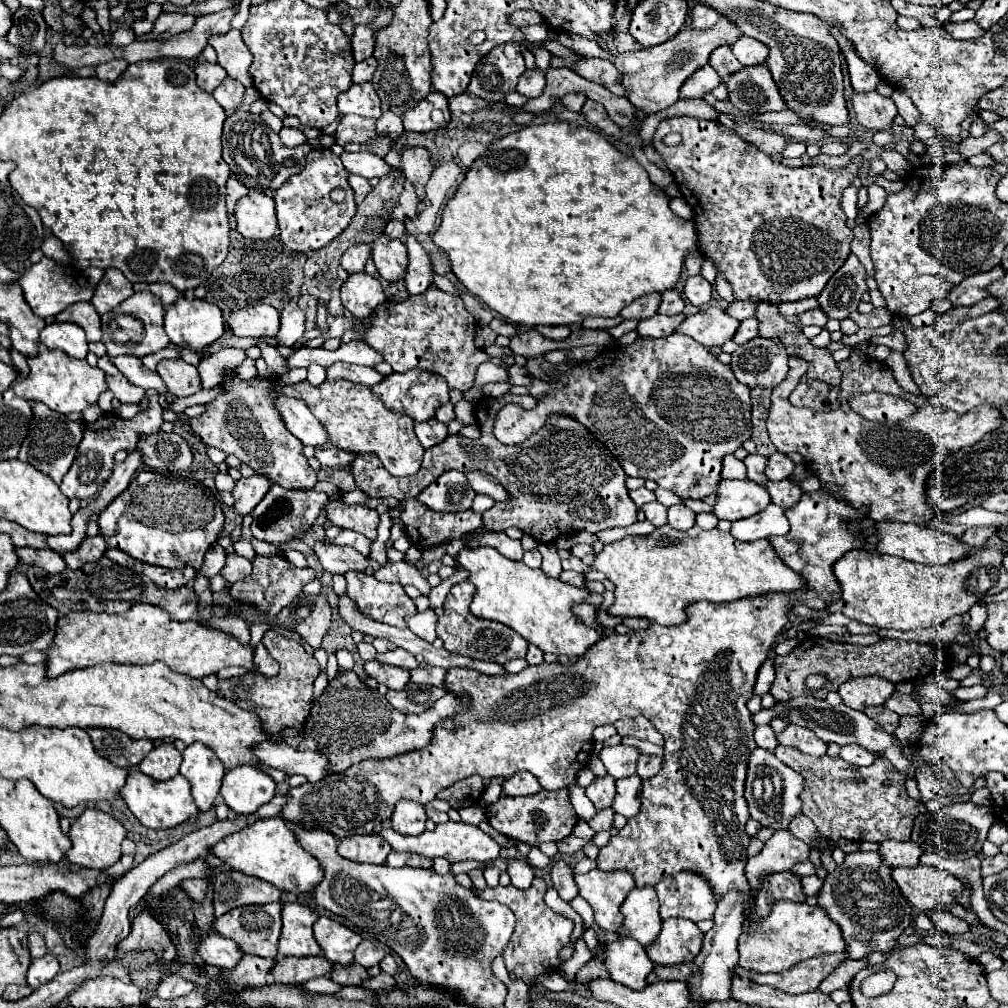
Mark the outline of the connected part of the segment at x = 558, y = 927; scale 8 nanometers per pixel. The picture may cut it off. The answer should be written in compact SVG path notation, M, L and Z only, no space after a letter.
M534 879L532 887L524 893L520 893L520 889L516 889L514 885L508 887L494 887L494 889L486 889L486 891L478 891L476 895L488 901L498 901L504 903L512 909L512 913L516 915L516 929L514 935L510 937L510 943L506 945L502 957L506 963L508 973L514 979L522 979L526 985L532 985L534 979L538 979L544 973L550 971L558 971L562 967L562 959L560 959L560 949L570 945L572 941L572 931L574 931L574 923L558 913L554 913L552 909L548 909L548 905L544 903L544 889L546 883L542 879Z

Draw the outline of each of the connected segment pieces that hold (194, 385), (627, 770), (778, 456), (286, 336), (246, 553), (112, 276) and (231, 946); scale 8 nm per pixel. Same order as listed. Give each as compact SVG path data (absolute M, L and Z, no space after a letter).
M182 359L160 361L158 373L174 397L188 397L202 389L202 381L200 381L196 367L188 365Z
M616 745L616 747L604 747L598 757L604 763L608 775L612 775L614 779L622 779L622 777L630 777L636 773L638 755L640 751L634 747Z
M776 451L768 457L768 467L766 467L766 475L772 481L780 481L780 479L788 479L794 471L796 463L782 451Z
M294 301L284 305L280 311L280 331L276 335L276 341L286 347L300 343L304 337L304 321L304 311Z
M238 539L238 541L234 541L234 553L236 555L240 555L240 557L246 557L246 559L254 559L254 549L252 549L252 545L246 541L246 539Z
M106 269L102 281L96 285L92 305L102 315L112 311L116 305L120 305L120 301L124 301L132 293L132 283L124 277L120 269Z
M214 929L210 935L198 945L198 953L206 965L216 965L222 969L234 969L244 957L242 949L232 939L220 937Z

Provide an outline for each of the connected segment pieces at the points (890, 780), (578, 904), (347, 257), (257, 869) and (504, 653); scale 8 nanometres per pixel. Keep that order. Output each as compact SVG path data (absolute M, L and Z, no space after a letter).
M778 745L774 755L804 775L804 793L800 795L802 813L810 817L822 837L828 839L852 839L852 841L908 841L913 828L914 817L926 811L922 801L908 797L904 787L904 777L892 769L886 757L878 757L868 767L852 767L844 759L822 757L814 759L802 755L796 749Z
M578 895L578 897L574 897L572 899L572 903L570 903L570 907L584 919L584 925L586 927L592 927L594 925L594 917L592 917L592 907Z
M352 245L350 249L346 249L346 253L342 255L342 267L354 275L354 273L362 273L364 265L370 257L370 245Z
M280 817L256 821L254 825L248 825L242 831L228 835L220 843L216 843L212 853L226 865L246 875L258 877L266 883L272 883L280 891L312 893L314 887L324 879L324 869L320 867L320 863L306 849L302 849L294 831Z
M470 581L452 585L452 589L444 601L444 615L438 617L438 627L436 627L438 637L444 641L444 649L450 653L468 655L472 659L494 661L494 663L506 663L510 659L526 657L528 641L524 641L524 637L520 637L514 629L510 629L502 623L496 623L496 621L472 617L468 605L470 605L475 592L476 588Z

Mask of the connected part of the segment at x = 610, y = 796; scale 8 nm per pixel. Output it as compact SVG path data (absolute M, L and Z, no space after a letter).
M606 775L604 779L592 781L586 787L586 797L594 803L594 807L598 811L606 809L606 807L612 807L612 801L614 801L614 779Z

